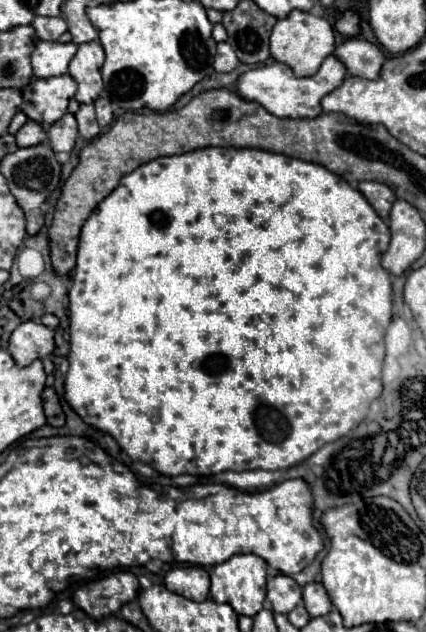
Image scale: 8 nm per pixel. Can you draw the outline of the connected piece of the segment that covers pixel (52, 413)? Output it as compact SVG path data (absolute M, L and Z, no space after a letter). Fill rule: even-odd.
M45 388L43 390L43 408L45 408L45 416L47 416L47 424L51 426L63 426L65 424L65 416L59 404L59 398L55 394L53 388Z

